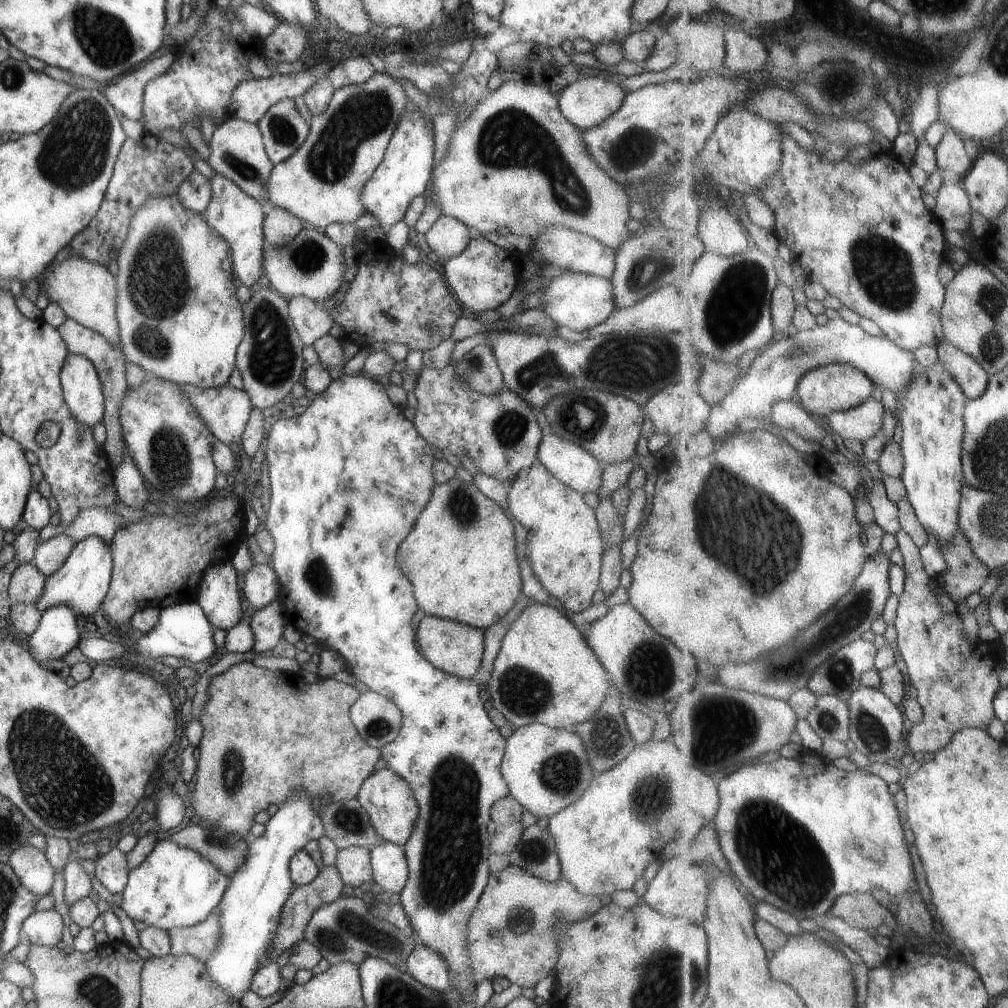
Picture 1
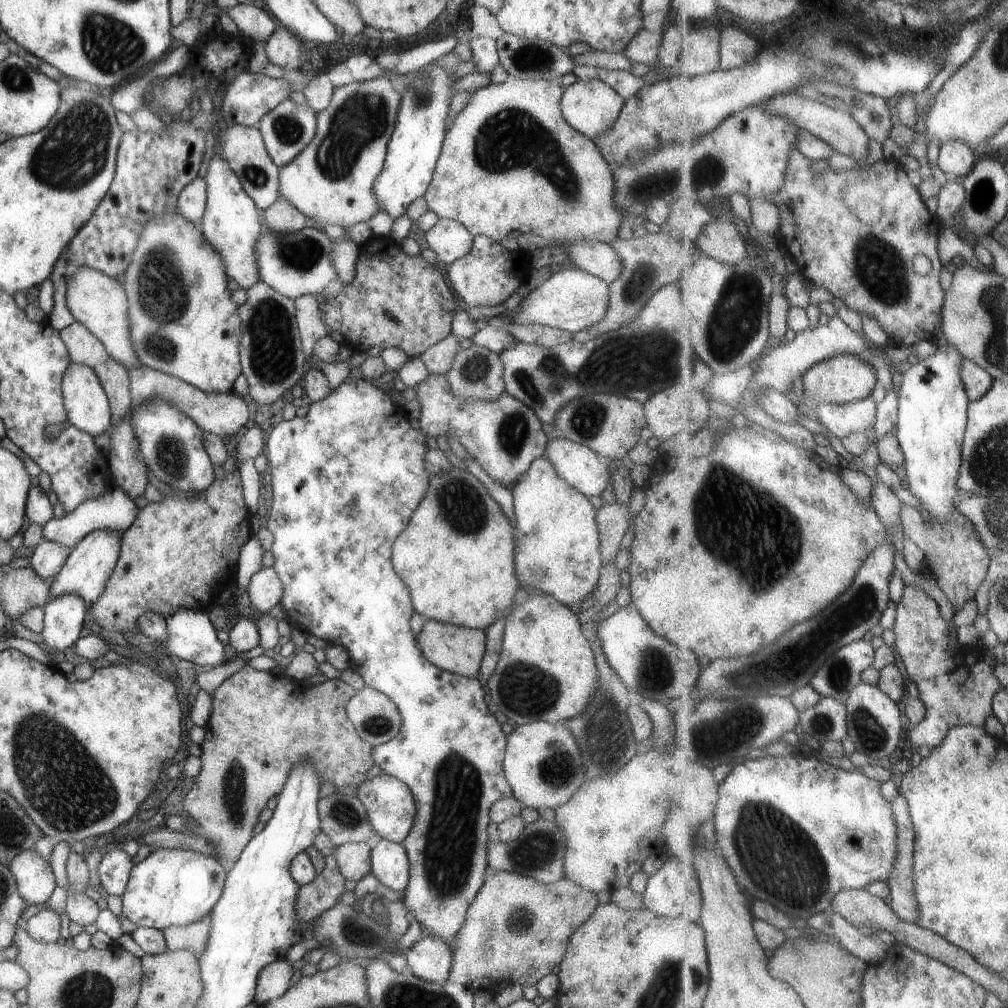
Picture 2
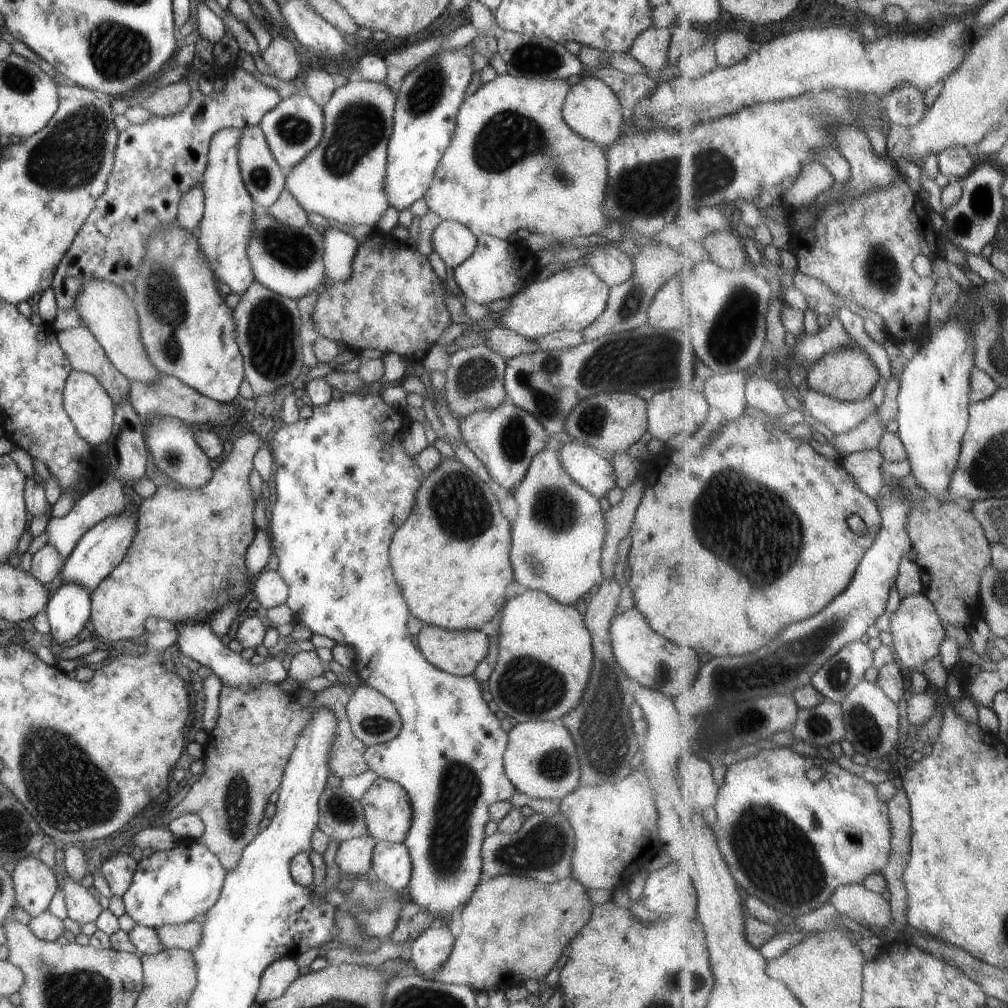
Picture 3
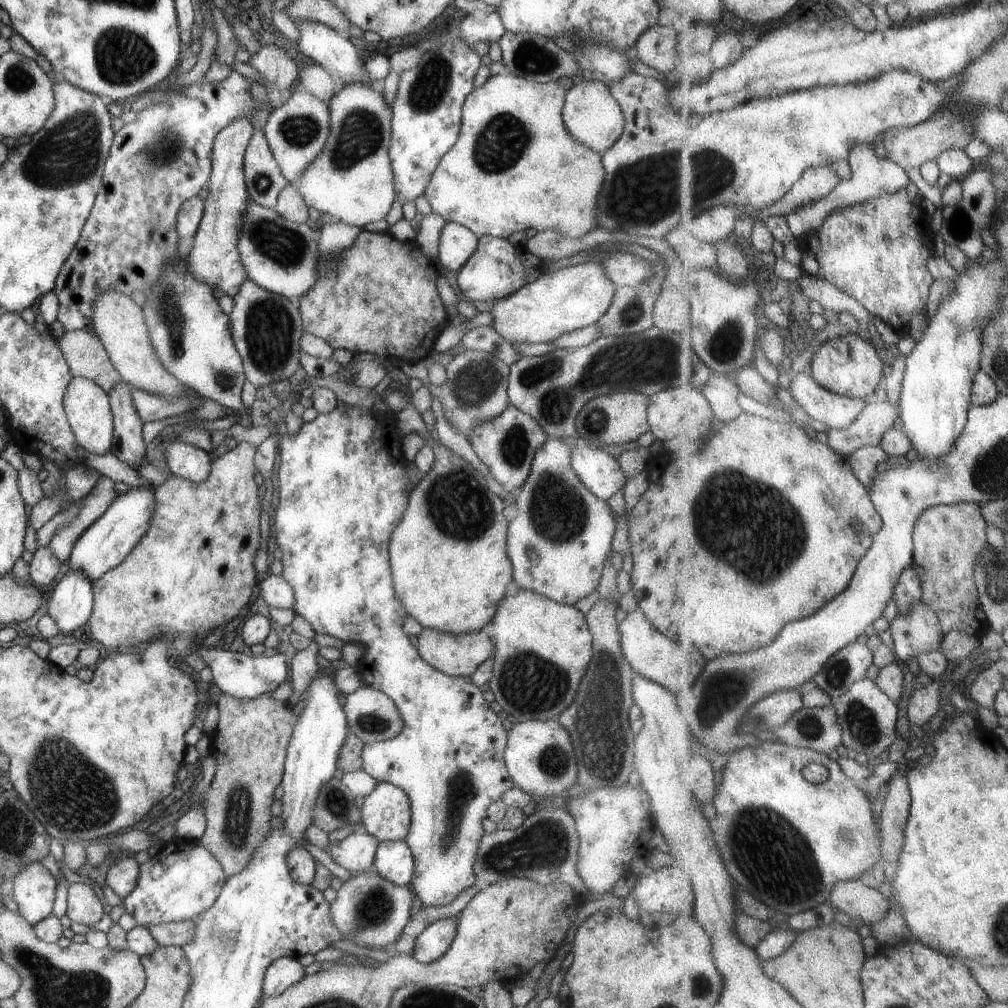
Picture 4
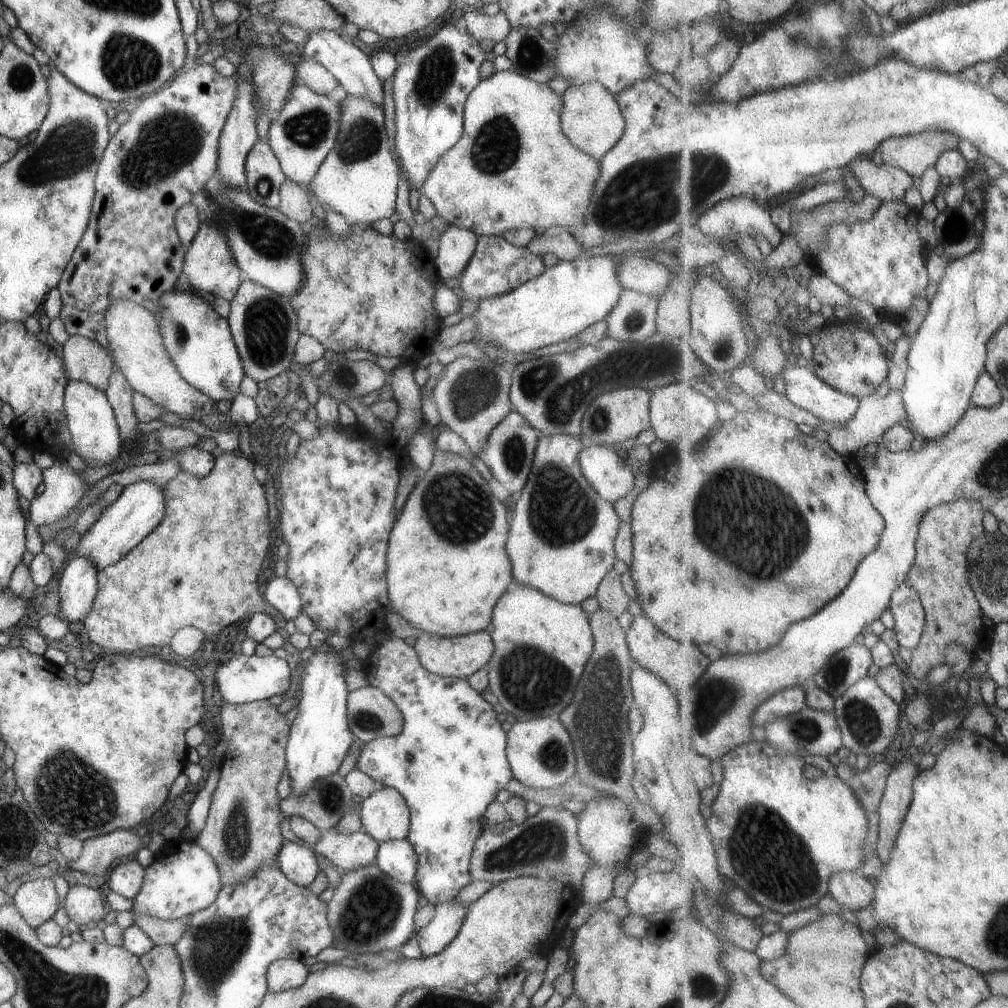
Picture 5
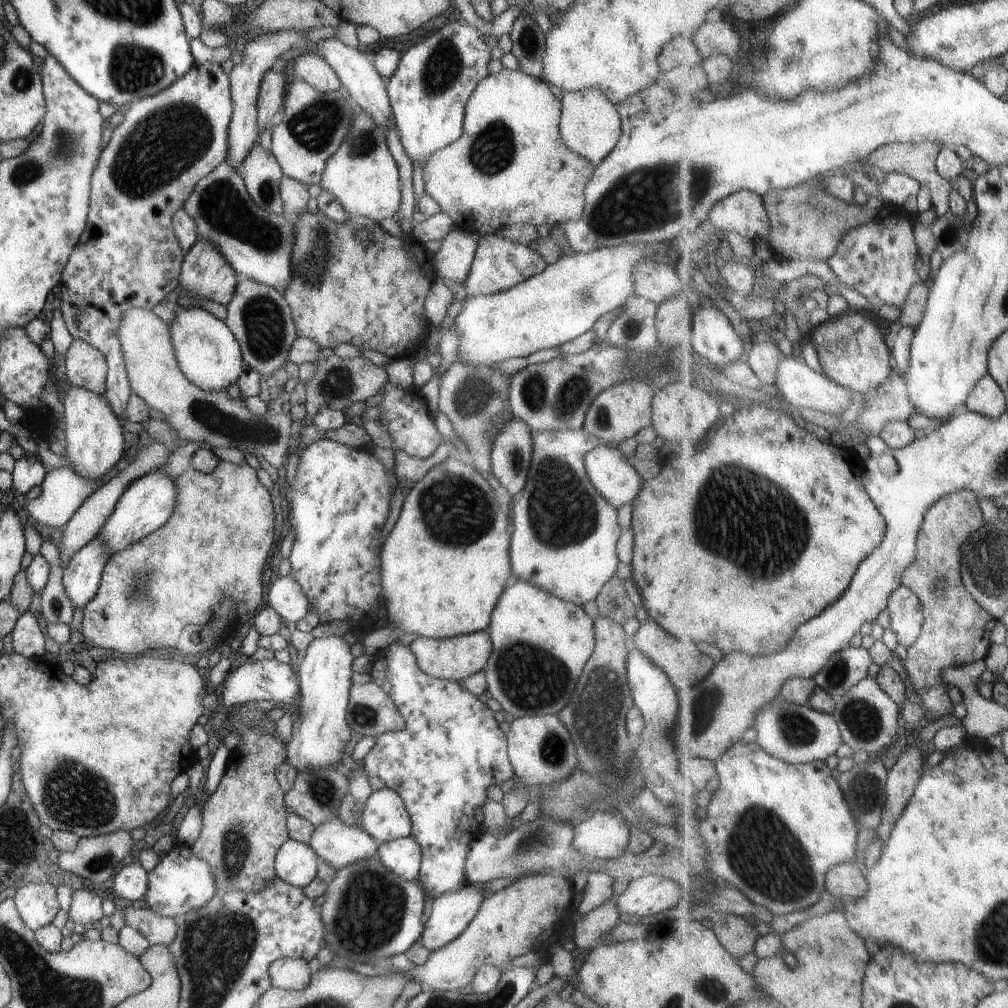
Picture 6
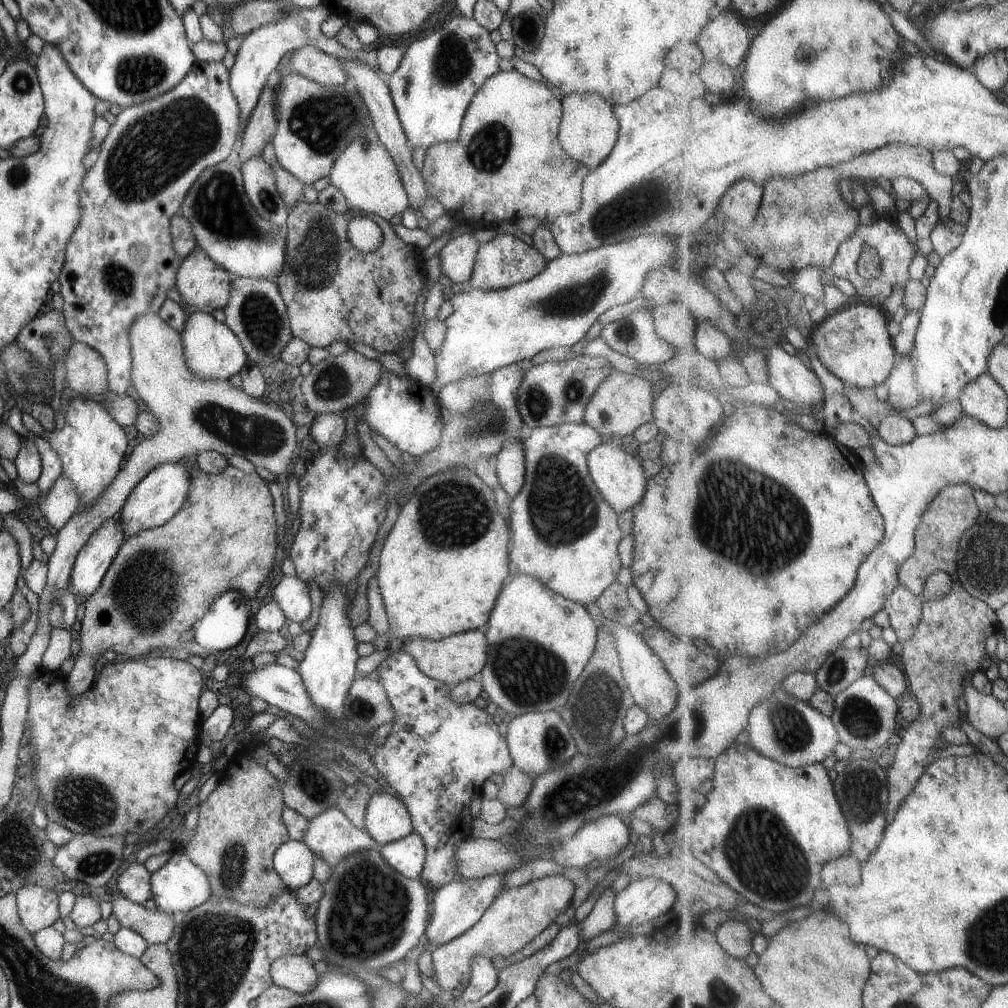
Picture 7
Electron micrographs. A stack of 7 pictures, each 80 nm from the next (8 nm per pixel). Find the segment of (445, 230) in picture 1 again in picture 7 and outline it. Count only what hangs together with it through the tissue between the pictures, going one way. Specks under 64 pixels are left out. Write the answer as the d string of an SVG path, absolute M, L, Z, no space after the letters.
M492 227L451 237L439 252L441 274L455 284L469 281L479 244L493 240L496 235L495 227Z

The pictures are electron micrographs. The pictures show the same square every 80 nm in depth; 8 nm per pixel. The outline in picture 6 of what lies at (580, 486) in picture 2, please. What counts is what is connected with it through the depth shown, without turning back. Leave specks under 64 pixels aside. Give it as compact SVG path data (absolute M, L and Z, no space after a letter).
M599 444L591 448L584 456L585 470L591 484L595 490L611 505L611 508L617 510L623 504L631 504L635 496L639 494L642 480L639 478L635 466L617 450L615 445Z

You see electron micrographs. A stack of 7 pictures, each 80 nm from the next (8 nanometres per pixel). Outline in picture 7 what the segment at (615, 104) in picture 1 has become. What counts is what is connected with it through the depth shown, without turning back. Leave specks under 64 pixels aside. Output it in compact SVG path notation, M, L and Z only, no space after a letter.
M597 92L585 94L571 93L560 101L561 117L558 125L557 140L565 156L583 164L588 171L595 169L613 149L618 138L618 124L609 106Z

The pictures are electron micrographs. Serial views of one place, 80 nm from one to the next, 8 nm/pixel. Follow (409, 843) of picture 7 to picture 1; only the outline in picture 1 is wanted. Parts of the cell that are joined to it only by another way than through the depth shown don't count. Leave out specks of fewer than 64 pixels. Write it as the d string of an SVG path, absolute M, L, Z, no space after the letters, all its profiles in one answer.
M381 841L369 853L372 881L377 890L389 895L399 892L408 877L404 848L389 841Z

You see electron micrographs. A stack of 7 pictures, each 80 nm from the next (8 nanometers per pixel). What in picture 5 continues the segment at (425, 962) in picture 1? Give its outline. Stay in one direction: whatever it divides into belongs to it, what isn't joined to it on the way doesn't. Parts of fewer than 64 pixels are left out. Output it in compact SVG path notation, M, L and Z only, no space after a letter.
M455 901L434 906L434 916L417 932L416 938L422 958L428 958L443 951L450 944L463 923L467 907Z

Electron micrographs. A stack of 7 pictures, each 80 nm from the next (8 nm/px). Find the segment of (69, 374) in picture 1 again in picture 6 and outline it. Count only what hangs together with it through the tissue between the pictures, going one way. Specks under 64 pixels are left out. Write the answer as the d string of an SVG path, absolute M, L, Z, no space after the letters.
M69 388L63 396L63 418L65 429L65 456L68 463L71 463L71 470L85 478L85 480L101 480L101 478L111 470L111 468L123 457L124 439L123 429L119 424L118 419L108 406L108 402L103 396L97 396L85 388Z

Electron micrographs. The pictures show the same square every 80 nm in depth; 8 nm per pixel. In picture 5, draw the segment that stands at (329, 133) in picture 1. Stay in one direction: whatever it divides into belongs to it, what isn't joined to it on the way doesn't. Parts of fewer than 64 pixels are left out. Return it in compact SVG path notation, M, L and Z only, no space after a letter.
M346 95L339 106L338 133L334 145L322 159L311 181L305 186L318 204L339 214L347 224L362 223L370 226L374 221L388 218L394 212L399 171L395 156L391 155L387 132L383 123L384 112L381 107L366 97Z

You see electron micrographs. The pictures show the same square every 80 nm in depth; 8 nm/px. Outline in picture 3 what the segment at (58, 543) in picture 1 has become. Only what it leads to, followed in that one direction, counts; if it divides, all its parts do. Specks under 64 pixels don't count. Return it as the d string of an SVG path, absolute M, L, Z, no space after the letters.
M46 543L31 555L29 571L26 573L41 584L50 583L62 570L64 560L62 550L55 545Z

